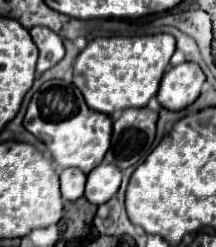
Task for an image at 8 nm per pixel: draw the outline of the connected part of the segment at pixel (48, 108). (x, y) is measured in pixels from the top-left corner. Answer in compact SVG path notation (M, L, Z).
M47 80L39 88L39 92L33 94L23 126L47 146L57 166L61 168L73 166L87 174L97 164L101 164L105 152L109 150L113 120L107 114L91 110L85 104L83 94L73 84L65 80Z

